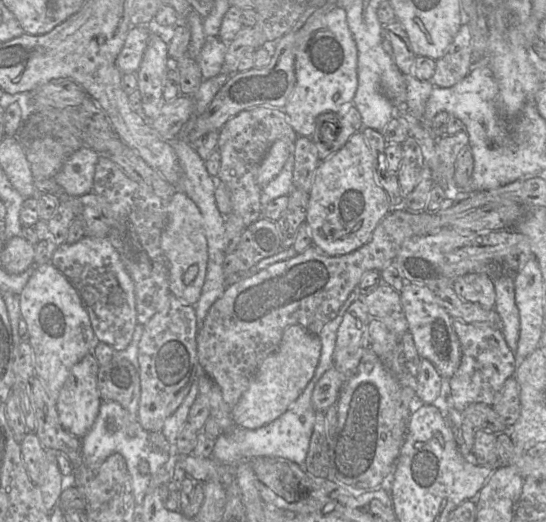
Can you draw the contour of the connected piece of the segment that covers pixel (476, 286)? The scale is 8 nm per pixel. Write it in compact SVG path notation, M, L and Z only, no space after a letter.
M465 274L453 282L452 288L465 301L477 303L486 310L495 308L494 282L486 274Z

